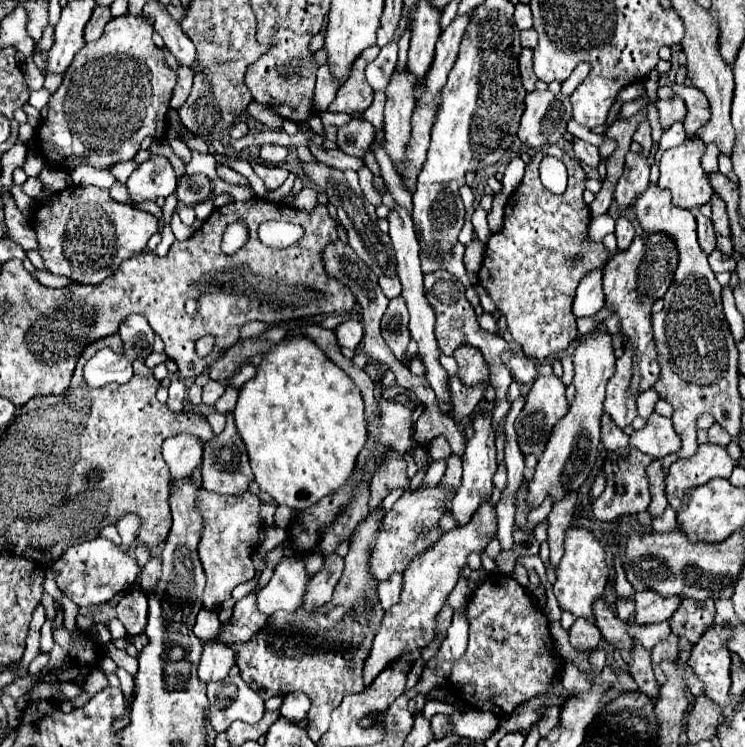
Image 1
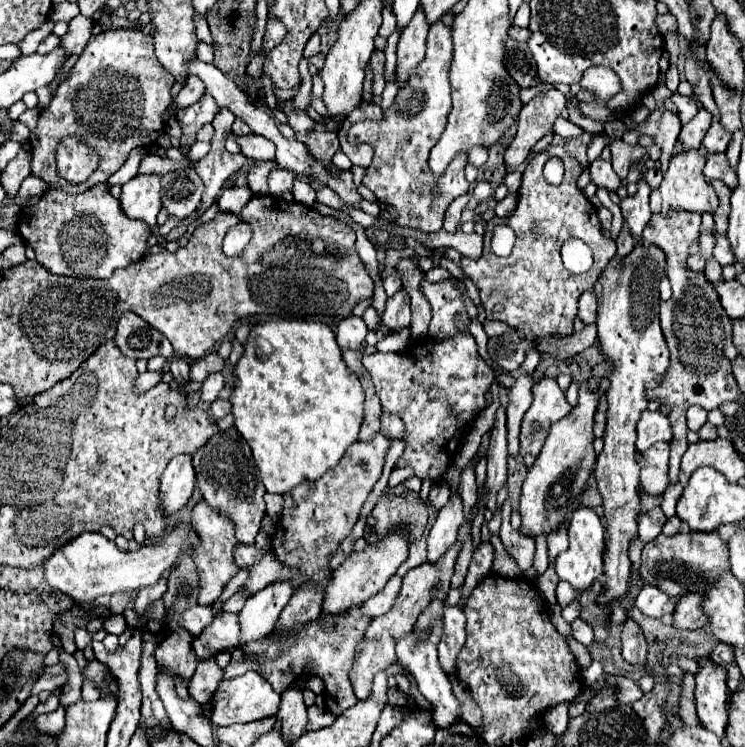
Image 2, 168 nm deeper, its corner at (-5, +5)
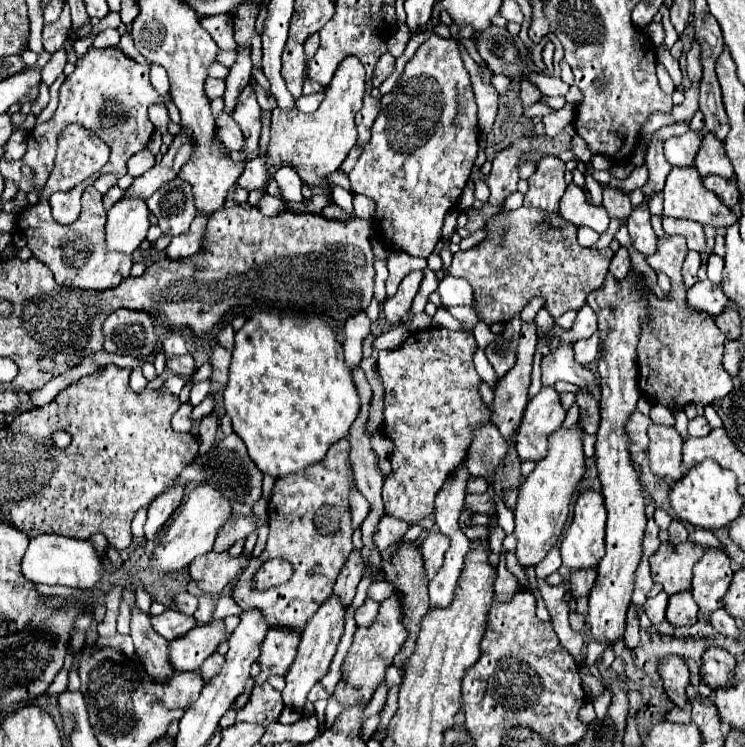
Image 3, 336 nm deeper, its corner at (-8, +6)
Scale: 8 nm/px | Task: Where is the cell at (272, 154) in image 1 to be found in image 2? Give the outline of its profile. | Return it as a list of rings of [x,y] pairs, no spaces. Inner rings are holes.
[[[249,134],[249,136],[235,136],[235,142],[241,148],[241,154],[253,160],[273,160],[275,158],[275,146],[263,136]]]

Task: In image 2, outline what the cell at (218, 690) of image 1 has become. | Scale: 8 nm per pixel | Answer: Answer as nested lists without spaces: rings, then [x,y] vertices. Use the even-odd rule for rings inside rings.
[[[245,672],[243,676],[219,682],[219,688],[213,696],[211,722],[215,726],[233,726],[237,722],[255,722],[255,720],[271,718],[277,716],[279,702],[281,696],[269,686],[267,680],[263,680],[263,676],[259,676],[257,672]]]

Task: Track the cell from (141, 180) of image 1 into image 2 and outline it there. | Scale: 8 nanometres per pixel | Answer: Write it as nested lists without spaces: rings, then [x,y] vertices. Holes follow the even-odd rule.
[[[137,176],[121,186],[119,204],[127,218],[155,226],[159,214],[159,180],[161,176]]]

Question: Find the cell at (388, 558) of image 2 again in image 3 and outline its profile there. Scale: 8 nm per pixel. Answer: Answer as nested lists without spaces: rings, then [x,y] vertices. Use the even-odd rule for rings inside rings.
[[[330,595],[320,605],[320,609],[314,613],[314,617],[310,617],[310,621],[306,623],[302,641],[298,645],[298,655],[286,675],[286,687],[282,691],[282,699],[284,699],[286,707],[290,707],[292,711],[296,711],[296,713],[304,711],[308,691],[328,673],[328,667],[336,653],[336,645],[340,643],[340,637],[344,633],[344,613],[346,613],[346,607],[344,607],[342,599],[338,595]]]

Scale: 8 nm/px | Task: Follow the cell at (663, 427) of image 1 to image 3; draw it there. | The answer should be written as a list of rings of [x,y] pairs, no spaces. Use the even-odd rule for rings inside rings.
[[[634,413],[626,425],[626,431],[632,439],[630,443],[630,453],[640,453],[640,451],[646,451],[648,445],[650,445],[650,439],[648,439],[648,427],[652,425],[652,419],[648,415],[642,415],[642,413]]]

